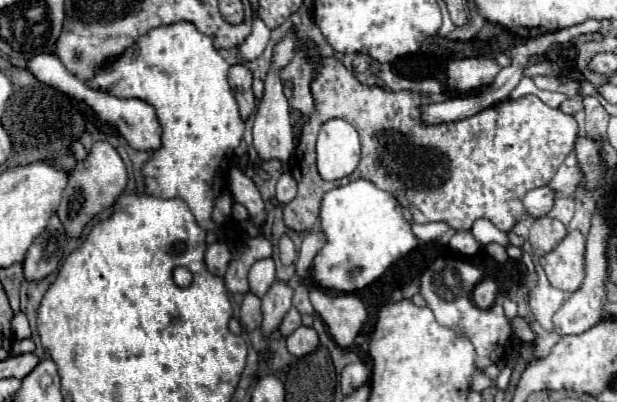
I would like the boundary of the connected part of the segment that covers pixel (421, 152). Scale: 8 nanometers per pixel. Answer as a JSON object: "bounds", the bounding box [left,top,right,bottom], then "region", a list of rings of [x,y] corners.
{"bounds":[283,58,578,232],"region":[[[325,58],[321,62],[311,92],[315,112],[309,124],[303,126],[299,146],[289,160],[289,172],[297,180],[299,190],[283,208],[283,222],[295,232],[309,232],[319,218],[321,196],[347,182],[325,182],[317,172],[315,140],[325,120],[343,118],[351,122],[361,136],[361,162],[353,172],[353,180],[367,178],[379,188],[393,192],[403,208],[409,206],[415,222],[425,224],[441,220],[453,230],[471,228],[477,218],[489,220],[495,228],[513,228],[513,224],[525,216],[521,204],[525,192],[551,182],[578,137],[578,132],[572,131],[574,118],[551,110],[537,96],[505,100],[465,120],[425,126],[419,120],[419,92],[393,92],[381,86],[363,86],[335,58]]]}

